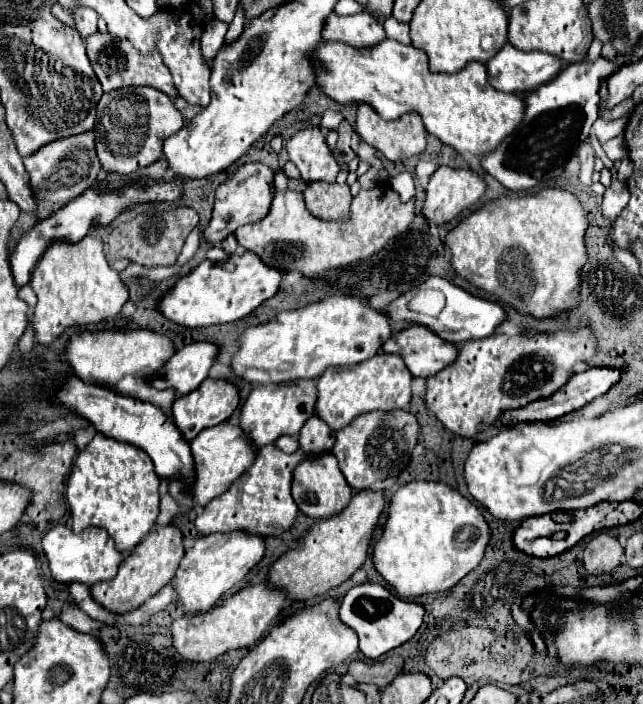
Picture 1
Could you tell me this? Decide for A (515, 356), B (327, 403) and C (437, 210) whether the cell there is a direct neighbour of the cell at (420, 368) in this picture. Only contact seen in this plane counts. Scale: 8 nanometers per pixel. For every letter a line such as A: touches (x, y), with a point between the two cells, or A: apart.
A: touches (446, 366)
B: touches (402, 359)
C: apart

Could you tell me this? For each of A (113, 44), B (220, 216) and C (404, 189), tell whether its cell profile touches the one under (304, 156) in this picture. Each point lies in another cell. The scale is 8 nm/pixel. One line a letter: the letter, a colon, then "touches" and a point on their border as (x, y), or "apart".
A: apart
B: apart
C: apart

